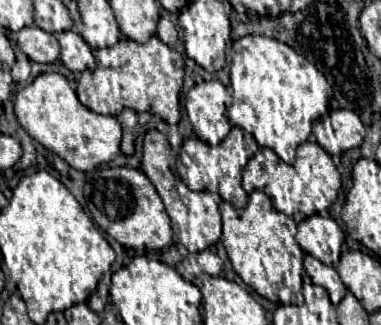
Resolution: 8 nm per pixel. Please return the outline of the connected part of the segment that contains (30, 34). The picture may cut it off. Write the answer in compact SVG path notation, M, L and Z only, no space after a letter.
M34 24L18 32L16 44L32 62L48 64L48 62L56 62L60 56L60 46L56 36L50 32L44 32Z

